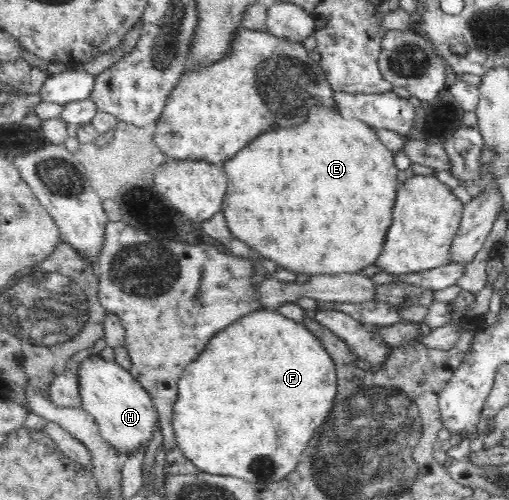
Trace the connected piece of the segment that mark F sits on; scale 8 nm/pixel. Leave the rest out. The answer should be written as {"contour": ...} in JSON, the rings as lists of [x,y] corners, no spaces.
{"contour":[[[277,309],[259,310],[248,313],[228,325],[222,332],[212,337],[204,351],[192,363],[186,366],[177,383],[177,398],[173,405],[171,422],[177,446],[184,455],[199,469],[200,472],[214,475],[240,477],[251,484],[274,483],[288,477],[296,465],[300,463],[302,451],[306,449],[314,429],[328,417],[328,409],[332,409],[332,401],[337,394],[337,371],[332,356],[324,349],[320,340],[316,338],[303,323],[296,322],[280,314]]]}

